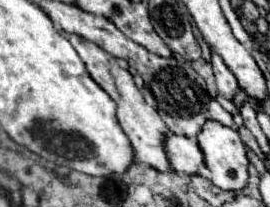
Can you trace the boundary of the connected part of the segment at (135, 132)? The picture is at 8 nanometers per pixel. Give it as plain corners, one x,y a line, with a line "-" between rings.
60,29
60,35
76,49
76,53
78,53
80,61
84,61
84,69
88,69
90,77
116,101
116,105
118,105
118,123
120,123
122,131
126,133
126,137
130,139
130,143
132,143
132,147
136,151
136,159
142,165
148,165
148,167
152,167
152,169
156,169
160,173
172,171
172,165
170,165
168,155
166,155
166,137
168,137
170,129
164,125
164,121
156,113
156,109
144,101
140,89
134,85
132,75
116,63
116,57
112,57
110,53
106,53
98,45
92,45
90,41
84,41
82,37
76,37
74,33
64,33
62,29

